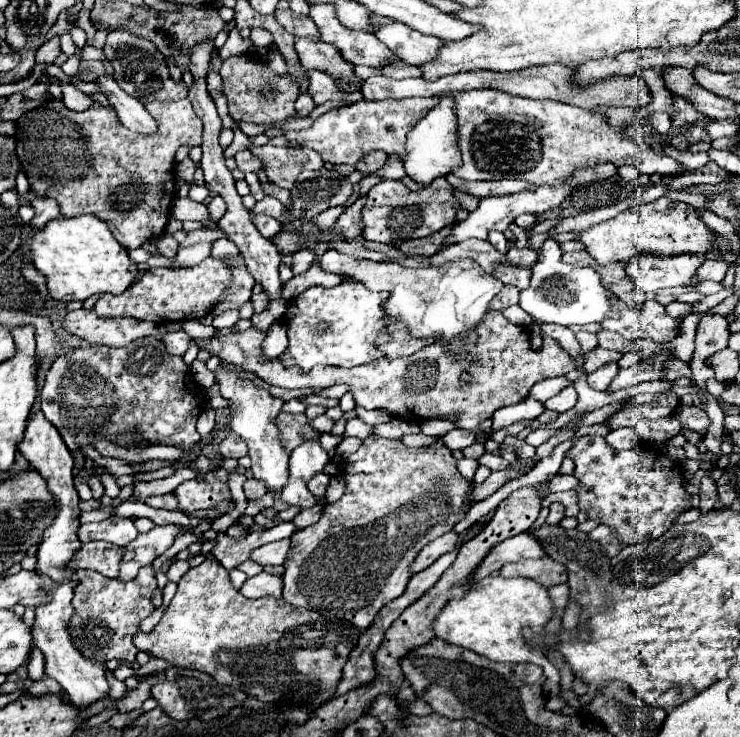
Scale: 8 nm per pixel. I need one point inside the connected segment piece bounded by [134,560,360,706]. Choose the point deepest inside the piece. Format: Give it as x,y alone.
268,648

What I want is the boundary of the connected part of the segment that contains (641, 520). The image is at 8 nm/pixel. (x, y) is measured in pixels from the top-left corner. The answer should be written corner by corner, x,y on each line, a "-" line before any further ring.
602,436
580,438
566,456
576,464
580,510
594,522
610,526
624,546
656,540
690,508
690,496
682,486
682,470
668,456
636,448
614,450

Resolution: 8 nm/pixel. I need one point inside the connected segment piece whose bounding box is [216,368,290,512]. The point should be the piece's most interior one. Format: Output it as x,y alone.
254,414

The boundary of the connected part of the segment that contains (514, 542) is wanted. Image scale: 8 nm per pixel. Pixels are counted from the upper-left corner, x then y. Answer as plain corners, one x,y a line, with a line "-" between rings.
522,532
518,536
504,540
504,542
498,542
486,554
486,558
478,564
470,582
478,582
478,580
490,576
492,572
500,570
506,562
520,562
526,558
542,558
542,556
546,556
546,554
544,554
540,542
534,536
530,536
528,532

